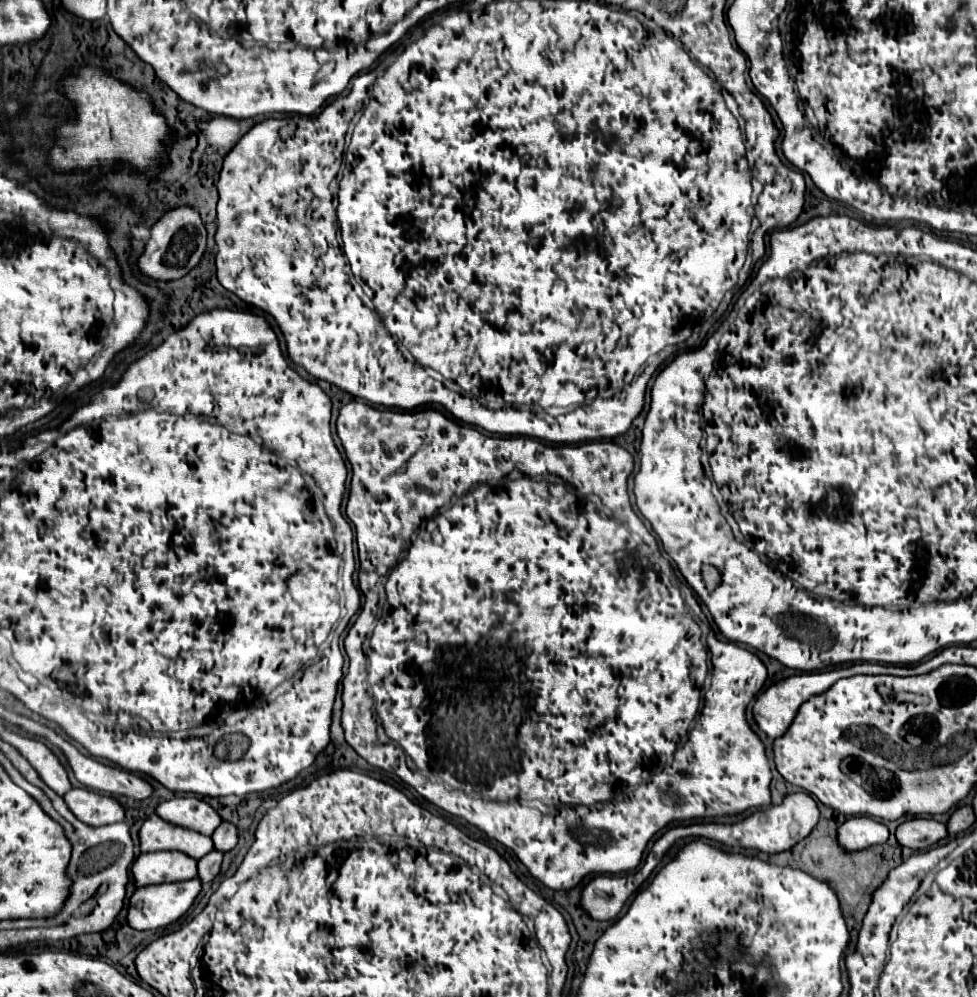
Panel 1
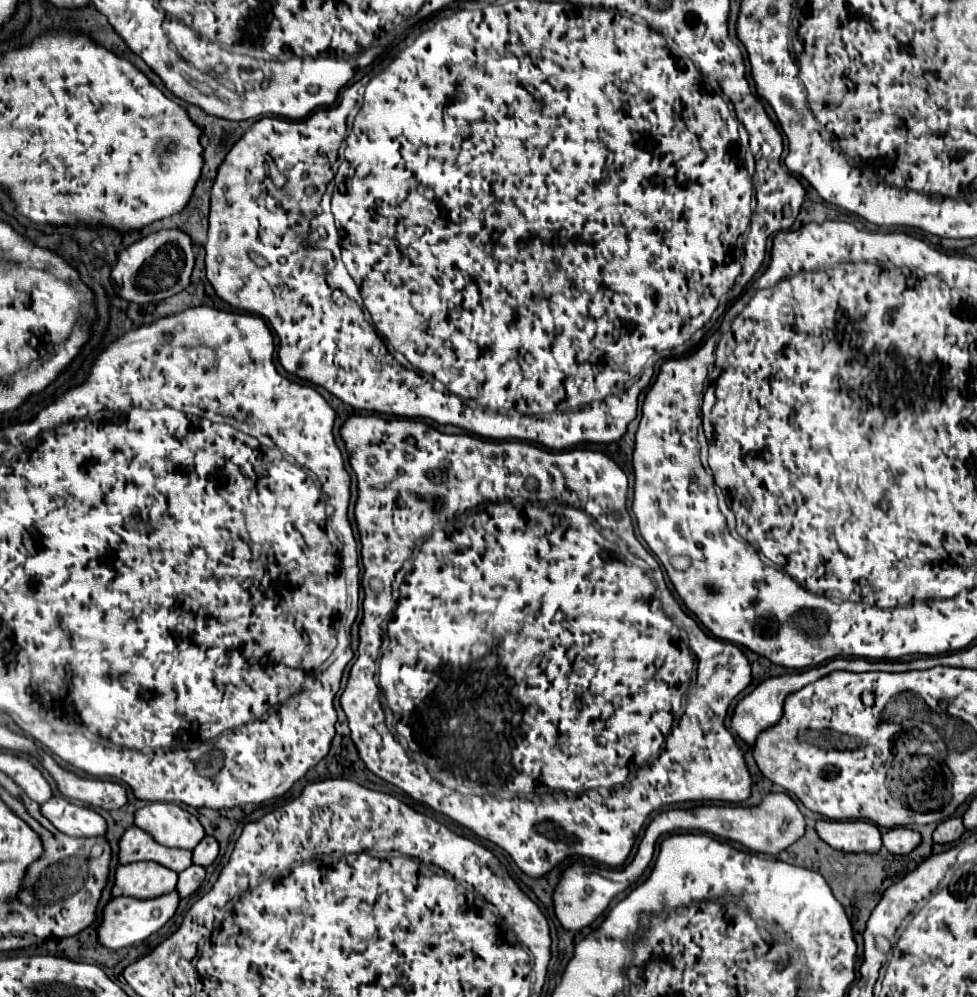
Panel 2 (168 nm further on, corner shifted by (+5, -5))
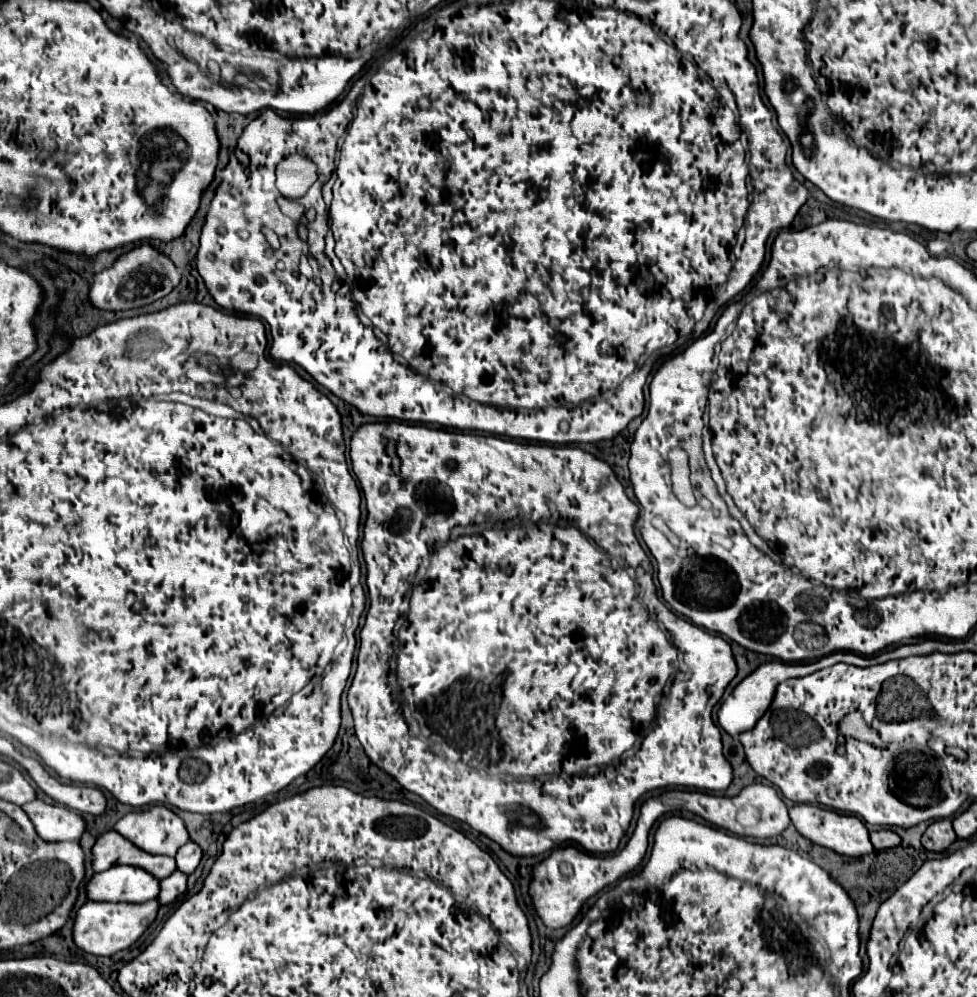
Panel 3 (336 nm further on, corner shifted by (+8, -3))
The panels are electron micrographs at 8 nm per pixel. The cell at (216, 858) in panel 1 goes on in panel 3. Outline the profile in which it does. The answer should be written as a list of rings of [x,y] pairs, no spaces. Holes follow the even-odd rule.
[[[174,871],[170,877],[162,879],[162,891],[158,895],[160,903],[166,905],[166,903],[172,903],[178,895],[182,895],[186,891],[186,881],[188,881],[188,875],[182,873],[182,871]]]

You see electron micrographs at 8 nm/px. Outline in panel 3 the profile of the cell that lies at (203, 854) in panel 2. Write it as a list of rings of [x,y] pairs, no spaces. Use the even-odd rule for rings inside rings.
[[[188,841],[186,845],[182,845],[182,849],[178,849],[178,855],[176,855],[176,863],[178,863],[178,869],[184,871],[184,873],[194,873],[194,869],[198,867],[202,859],[202,849],[198,843],[194,841]]]

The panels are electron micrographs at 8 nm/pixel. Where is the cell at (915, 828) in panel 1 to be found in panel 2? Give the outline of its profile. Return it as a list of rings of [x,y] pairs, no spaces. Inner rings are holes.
[[[895,827],[883,833],[883,847],[889,853],[905,855],[905,853],[911,853],[919,843],[921,843],[921,835],[905,827]]]

